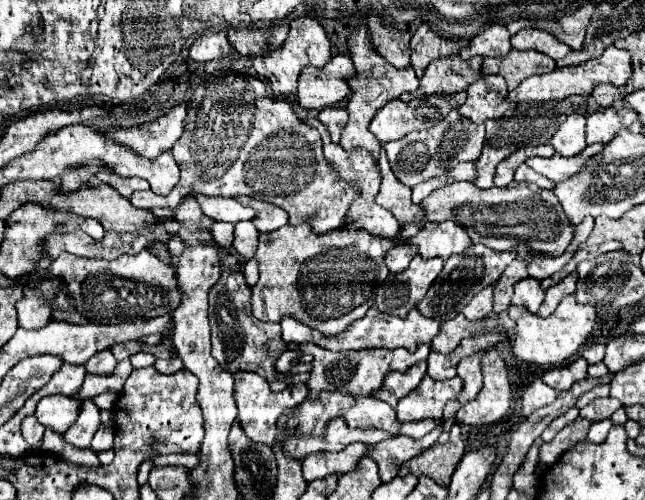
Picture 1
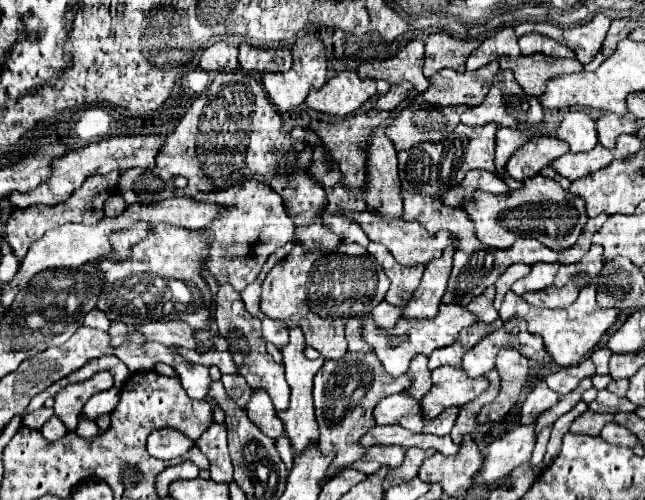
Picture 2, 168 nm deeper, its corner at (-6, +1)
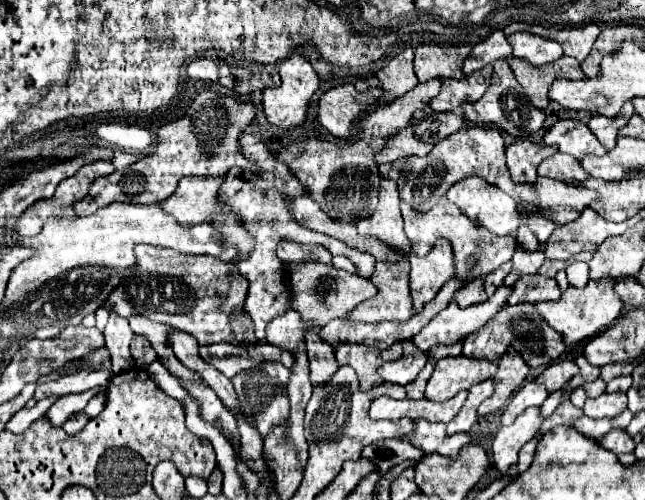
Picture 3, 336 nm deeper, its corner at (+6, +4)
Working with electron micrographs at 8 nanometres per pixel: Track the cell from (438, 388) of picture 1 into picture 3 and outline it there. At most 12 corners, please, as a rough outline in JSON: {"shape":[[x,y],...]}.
{"shape":[[442,358],[426,398],[444,402],[494,378],[498,364]]}

